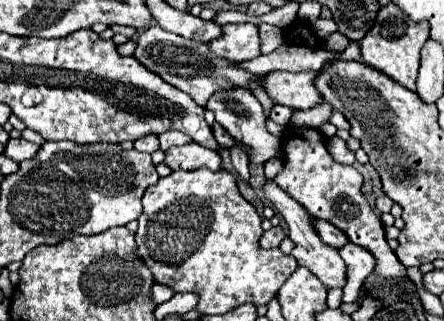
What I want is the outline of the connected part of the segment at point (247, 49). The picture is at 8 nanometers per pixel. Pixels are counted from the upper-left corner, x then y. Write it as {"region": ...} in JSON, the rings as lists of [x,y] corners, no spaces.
{"region":[[[228,23],[222,25],[224,35],[210,45],[212,53],[230,61],[250,61],[260,55],[260,37],[254,23]]]}

